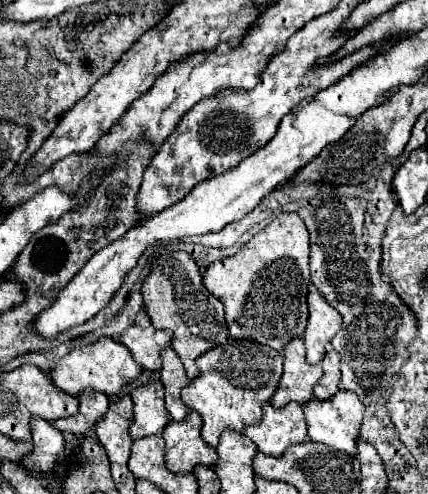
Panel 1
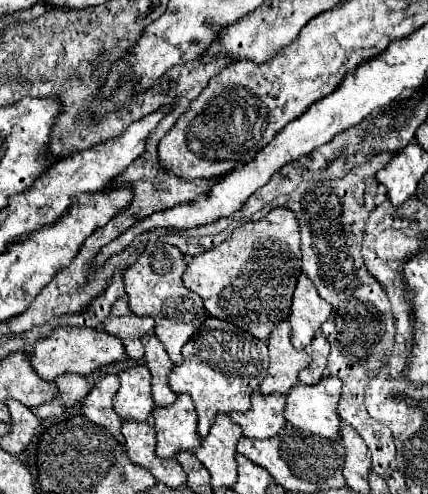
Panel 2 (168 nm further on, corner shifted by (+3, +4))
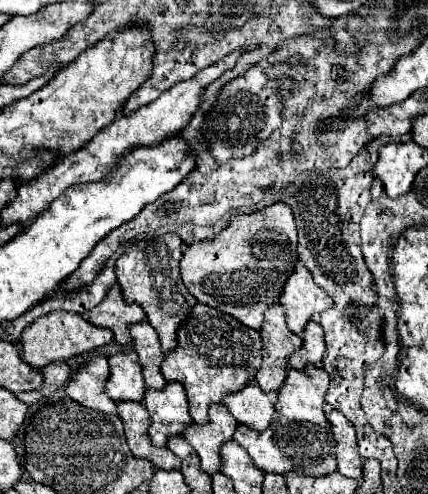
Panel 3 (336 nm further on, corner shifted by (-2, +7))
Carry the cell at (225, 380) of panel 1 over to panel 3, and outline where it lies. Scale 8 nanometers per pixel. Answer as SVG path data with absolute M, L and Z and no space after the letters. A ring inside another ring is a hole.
M196 303L190 317L178 329L178 345L164 355L160 371L164 379L172 379L184 385L190 405L190 417L202 425L208 419L210 403L220 403L224 395L240 391L262 363L262 339L260 329L250 329L210 305Z

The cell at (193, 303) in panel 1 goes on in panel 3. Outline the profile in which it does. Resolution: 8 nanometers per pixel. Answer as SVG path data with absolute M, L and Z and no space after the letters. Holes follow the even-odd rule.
M176 233L158 235L152 239L140 239L116 261L116 279L122 287L126 303L136 303L146 311L148 323L156 329L162 351L176 347L176 329L196 305L196 297L184 287L180 279L178 261L182 257L182 241Z

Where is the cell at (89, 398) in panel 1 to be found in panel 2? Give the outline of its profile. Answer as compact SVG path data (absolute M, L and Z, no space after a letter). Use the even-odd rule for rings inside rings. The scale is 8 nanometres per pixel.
M77 374L59 376L55 380L55 384L59 388L59 398L31 410L41 420L61 420L65 416L71 416L71 414L79 412L81 400L85 400L85 396L93 388L83 376L77 376Z

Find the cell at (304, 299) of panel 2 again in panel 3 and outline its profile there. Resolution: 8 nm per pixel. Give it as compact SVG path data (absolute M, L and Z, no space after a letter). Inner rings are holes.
M296 265L294 273L286 279L280 303L286 309L288 329L296 335L302 333L308 319L332 307L332 299L314 283L310 271L304 265Z

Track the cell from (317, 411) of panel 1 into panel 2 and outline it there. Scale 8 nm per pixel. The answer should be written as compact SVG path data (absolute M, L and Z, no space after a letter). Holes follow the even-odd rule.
M327 376L323 378L319 384L315 386L305 386L305 384L297 384L291 388L291 392L287 394L287 408L285 408L285 420L287 424L311 432L315 436L321 438L329 438L329 440L339 440L339 428L341 428L341 418L337 416L337 404L341 398L341 386L343 382L339 378Z

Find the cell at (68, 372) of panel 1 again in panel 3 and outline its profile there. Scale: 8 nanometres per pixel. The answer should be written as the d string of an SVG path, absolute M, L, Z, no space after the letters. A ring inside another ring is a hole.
M58 311L58 313L48 313L38 317L38 321L34 321L32 325L28 325L22 331L20 337L20 357L22 361L26 361L30 367L34 369L42 369L44 365L52 363L52 361L66 361L74 355L82 355L88 353L96 347L102 347L106 343L110 343L114 337L110 333L110 329L104 327L94 327L92 323L88 323L82 315L78 313L66 313L66 311Z

